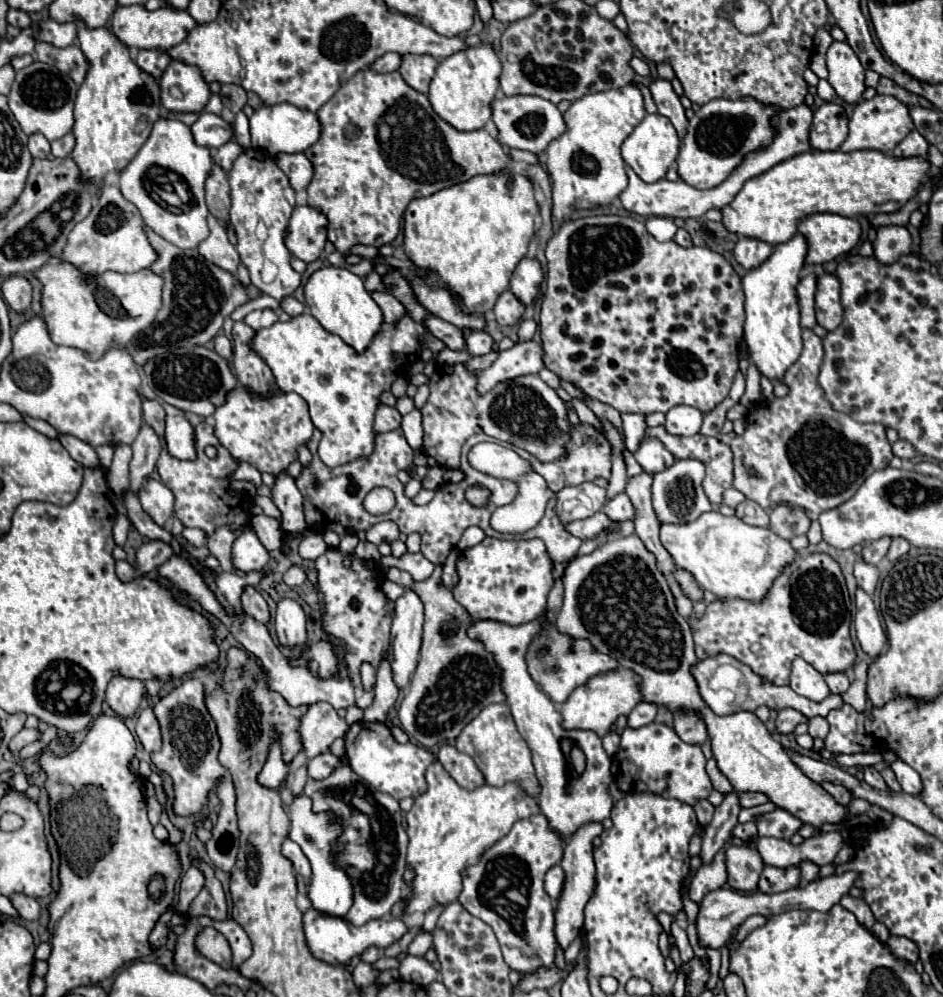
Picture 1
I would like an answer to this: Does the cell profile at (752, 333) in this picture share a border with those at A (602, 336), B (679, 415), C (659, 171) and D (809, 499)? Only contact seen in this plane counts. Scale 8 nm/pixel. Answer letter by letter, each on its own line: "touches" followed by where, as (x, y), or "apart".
A: touches (743, 306)
B: apart
C: apart
D: touches (798, 357)

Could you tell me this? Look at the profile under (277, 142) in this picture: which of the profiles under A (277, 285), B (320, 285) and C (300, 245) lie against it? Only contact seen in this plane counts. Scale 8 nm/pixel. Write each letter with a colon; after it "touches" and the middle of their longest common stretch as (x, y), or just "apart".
A: touches (263, 151)
B: apart
C: apart

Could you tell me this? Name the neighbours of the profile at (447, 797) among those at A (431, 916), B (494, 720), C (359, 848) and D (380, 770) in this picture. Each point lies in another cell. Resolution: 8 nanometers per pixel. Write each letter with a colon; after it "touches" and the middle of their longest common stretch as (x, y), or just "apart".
A: touches (434, 905)
B: touches (516, 782)
C: touches (407, 847)
D: touches (425, 780)

